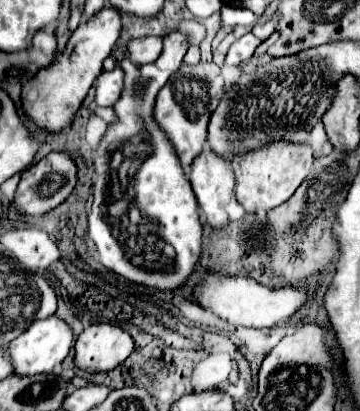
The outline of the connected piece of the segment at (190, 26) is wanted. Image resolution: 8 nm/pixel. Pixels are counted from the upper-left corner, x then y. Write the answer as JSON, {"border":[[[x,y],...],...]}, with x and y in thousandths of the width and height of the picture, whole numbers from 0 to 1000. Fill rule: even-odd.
{"border":[[[508,51],[497,75],[519,80],[531,90],[536,109],[553,109],[569,95],[569,66],[558,56],[547,56],[547,51]]]}

